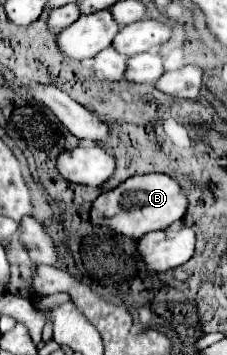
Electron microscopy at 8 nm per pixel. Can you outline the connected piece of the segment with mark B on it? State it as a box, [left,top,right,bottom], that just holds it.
[91,173,187,237]

